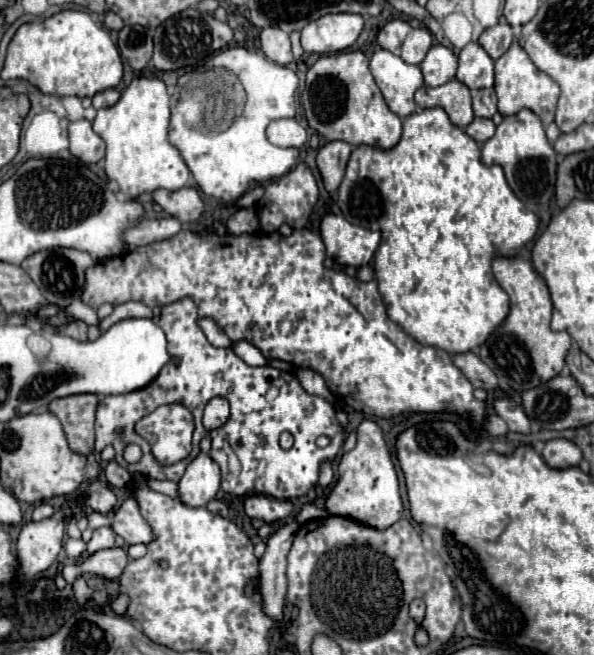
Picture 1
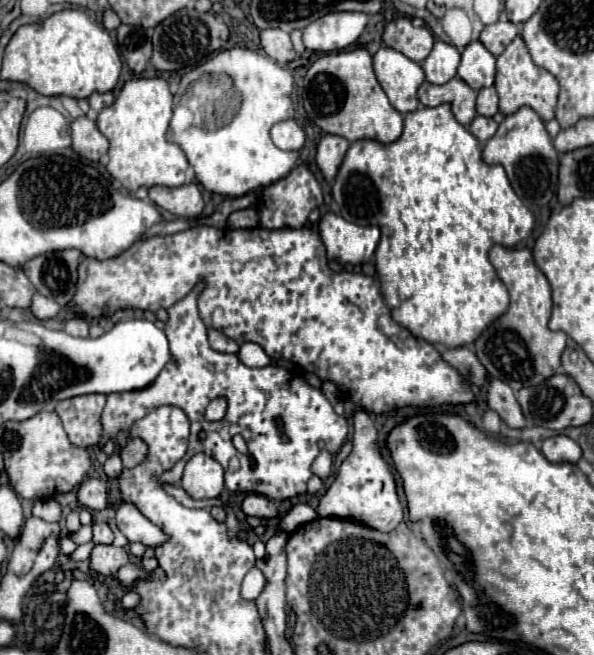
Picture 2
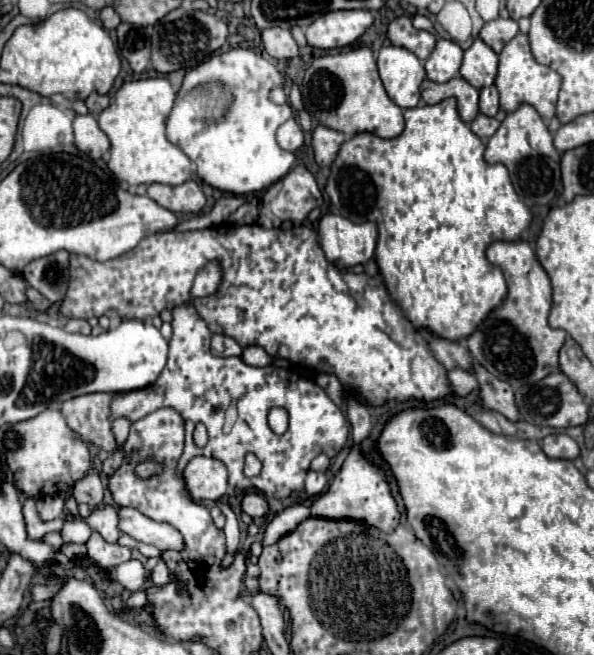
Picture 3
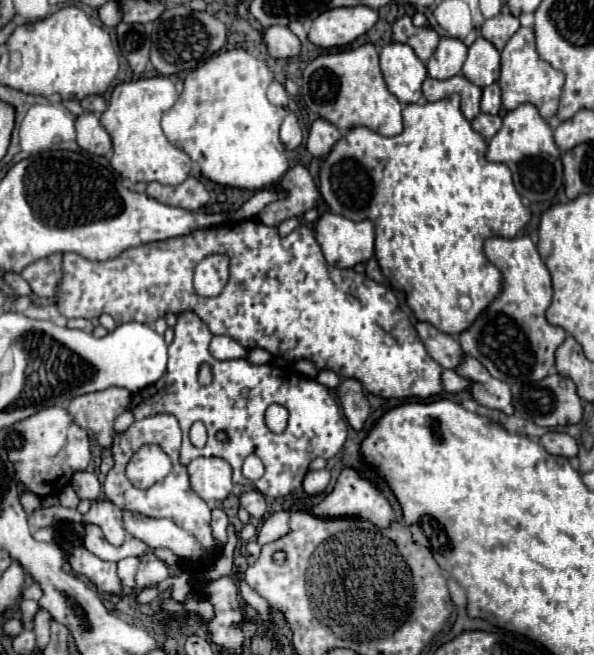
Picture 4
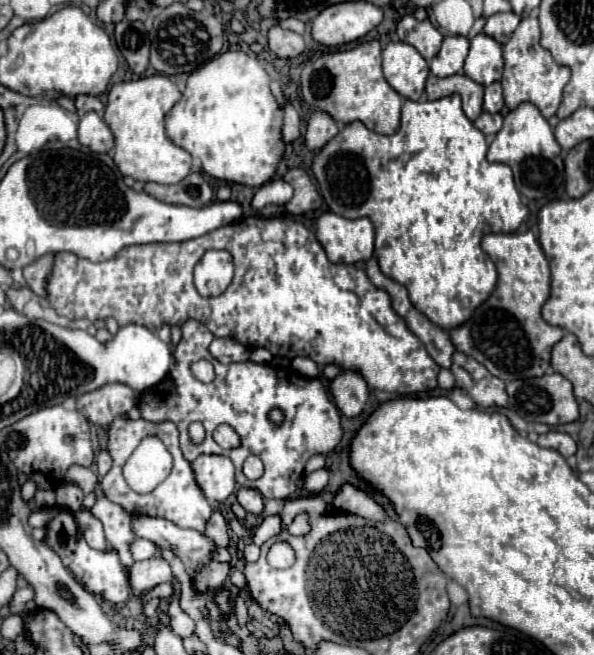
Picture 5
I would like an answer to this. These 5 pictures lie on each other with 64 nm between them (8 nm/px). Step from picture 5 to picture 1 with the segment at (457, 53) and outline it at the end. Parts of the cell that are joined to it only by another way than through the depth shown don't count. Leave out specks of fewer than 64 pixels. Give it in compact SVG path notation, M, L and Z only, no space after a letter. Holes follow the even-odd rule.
M434 44L428 50L424 62L420 64L424 84L426 86L442 86L442 84L450 82L456 74L456 66L458 66L458 60L452 54L452 50L442 44Z

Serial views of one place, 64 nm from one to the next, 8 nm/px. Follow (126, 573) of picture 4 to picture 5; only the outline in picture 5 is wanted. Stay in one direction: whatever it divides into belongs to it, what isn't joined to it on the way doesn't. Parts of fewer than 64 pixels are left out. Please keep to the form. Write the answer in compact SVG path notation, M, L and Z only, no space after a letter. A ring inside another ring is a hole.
M98 498L90 512L92 512L92 516L100 518L100 522L104 524L104 534L106 534L108 544L120 554L122 568L130 574L134 558L128 556L130 554L128 548L130 548L132 540L136 538L132 534L132 530L130 530L130 518L132 516L122 506L114 504L114 502L106 500L106 498Z

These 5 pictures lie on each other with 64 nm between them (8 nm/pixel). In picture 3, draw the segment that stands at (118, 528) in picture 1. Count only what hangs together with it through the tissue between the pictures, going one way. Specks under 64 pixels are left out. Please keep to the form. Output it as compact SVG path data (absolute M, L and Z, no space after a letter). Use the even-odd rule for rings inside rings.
M120 508L118 518L120 518L120 530L138 542L152 544L158 550L184 548L184 540L178 530L174 530L170 524L160 524L146 518L136 508Z

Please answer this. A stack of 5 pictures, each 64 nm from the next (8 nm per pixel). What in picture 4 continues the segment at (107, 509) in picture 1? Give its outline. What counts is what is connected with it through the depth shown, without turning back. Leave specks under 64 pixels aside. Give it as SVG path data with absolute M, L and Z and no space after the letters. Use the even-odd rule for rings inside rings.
M78 472L78 474L74 474L72 476L72 488L76 490L80 500L96 502L96 500L100 500L100 494L102 494L100 480L98 480L98 476L94 472Z

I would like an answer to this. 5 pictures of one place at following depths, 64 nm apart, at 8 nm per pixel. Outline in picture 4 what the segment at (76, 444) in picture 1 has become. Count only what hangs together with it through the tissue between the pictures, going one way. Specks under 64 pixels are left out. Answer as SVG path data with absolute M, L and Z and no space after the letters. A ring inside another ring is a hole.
M108 388L102 392L82 394L70 400L68 412L74 422L86 430L94 442L102 448L110 448L114 442L114 418L128 408L132 392L124 388Z

